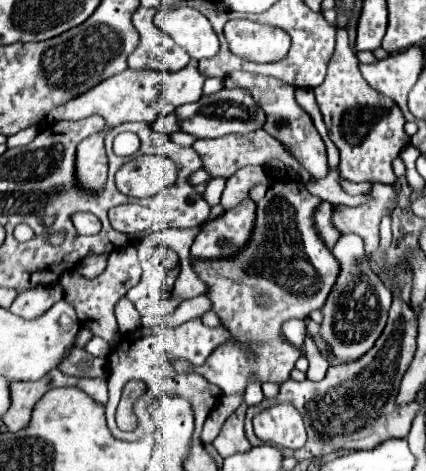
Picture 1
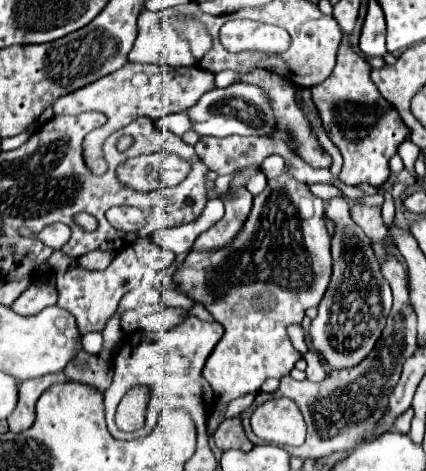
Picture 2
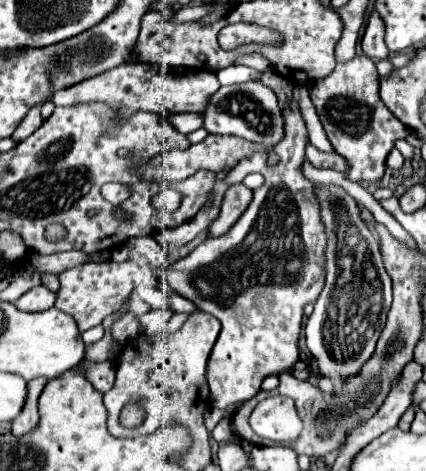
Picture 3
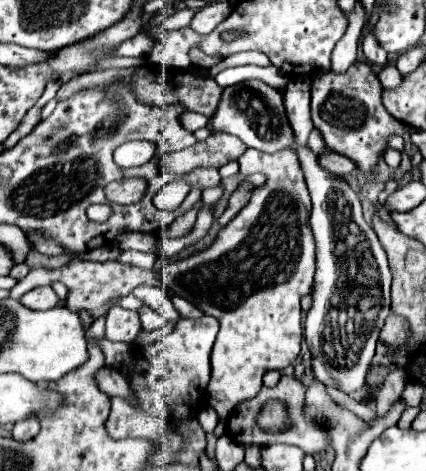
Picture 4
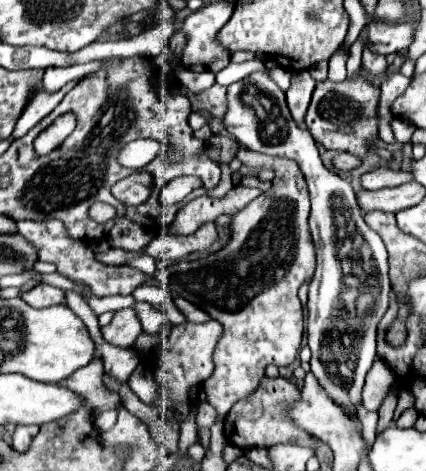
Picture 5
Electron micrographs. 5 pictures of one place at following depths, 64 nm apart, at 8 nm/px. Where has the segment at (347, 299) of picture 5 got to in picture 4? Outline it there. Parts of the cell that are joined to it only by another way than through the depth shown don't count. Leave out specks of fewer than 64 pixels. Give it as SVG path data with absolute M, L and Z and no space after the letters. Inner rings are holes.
M248 80L244 84L224 88L220 98L220 108L216 108L216 116L210 118L210 124L214 130L234 134L250 148L262 152L272 154L282 148L294 146L294 134L284 112L284 100L280 96L280 90L260 80ZM294 146L294 150L300 156L300 164L312 196L314 208L310 216L310 226L316 238L316 278L314 278L312 308L306 314L306 324L304 324L304 340L308 344L308 350L312 352L314 374L322 384L340 390L346 388L346 392L360 392L364 388L364 376L368 364L374 358L374 348L380 336L380 328L384 326L384 320L390 312L392 274L376 232L362 218L362 206L356 192L348 184L334 180L326 170L322 170L316 162L316 154L308 146Z

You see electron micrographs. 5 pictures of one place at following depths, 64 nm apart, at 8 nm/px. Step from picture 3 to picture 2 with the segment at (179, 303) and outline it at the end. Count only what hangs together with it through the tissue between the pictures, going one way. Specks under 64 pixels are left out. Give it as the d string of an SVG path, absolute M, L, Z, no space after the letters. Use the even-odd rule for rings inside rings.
M164 288L162 290L162 298L166 300L168 306L184 306L184 308L190 308L192 306L192 300L188 296L184 296L182 292L178 292L178 290Z

